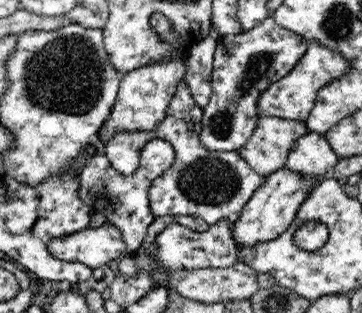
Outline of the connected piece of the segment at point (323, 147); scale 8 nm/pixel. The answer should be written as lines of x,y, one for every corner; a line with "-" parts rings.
311,131
292,146
285,167
304,178
328,179
338,160
324,133

